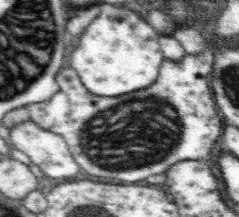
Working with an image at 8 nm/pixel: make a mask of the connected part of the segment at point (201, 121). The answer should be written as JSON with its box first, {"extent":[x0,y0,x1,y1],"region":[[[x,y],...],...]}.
{"extent":[26,38,223,183],"region":[[[204,38],[204,43],[204,50],[194,54],[186,53],[180,62],[165,58],[154,84],[126,96],[91,94],[83,86],[78,72],[66,65],[57,75],[58,90],[45,102],[32,103],[26,107],[32,112],[34,123],[63,137],[78,166],[94,172],[94,180],[100,178],[98,182],[106,183],[106,178],[114,178],[120,182],[138,182],[148,176],[162,176],[168,166],[176,162],[208,158],[223,134],[222,120],[218,116],[213,91],[208,84],[215,53],[210,38]]]}

